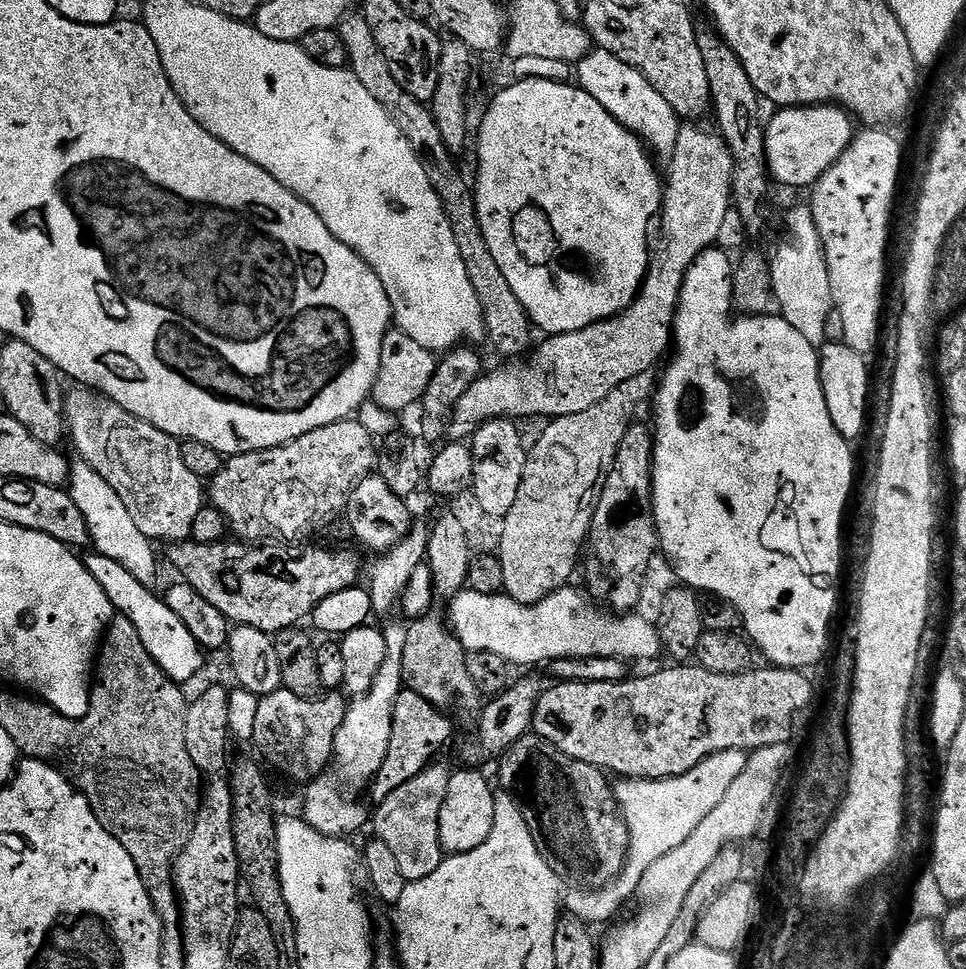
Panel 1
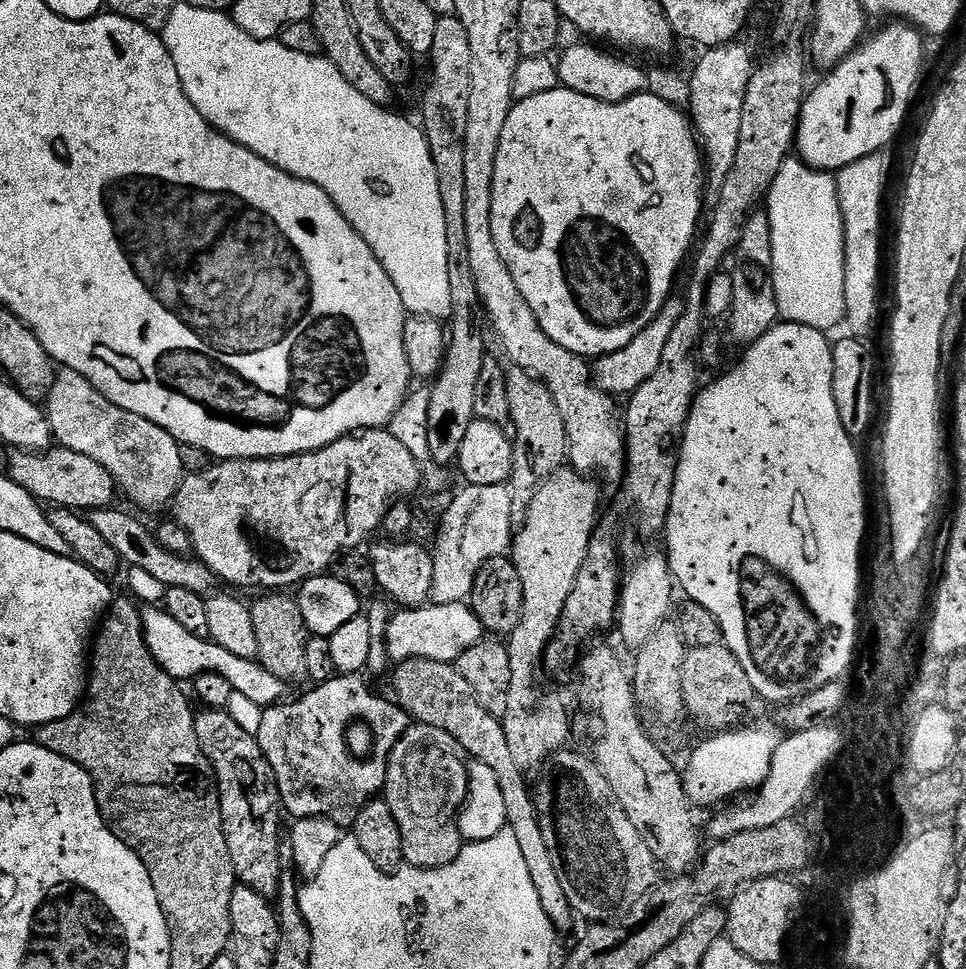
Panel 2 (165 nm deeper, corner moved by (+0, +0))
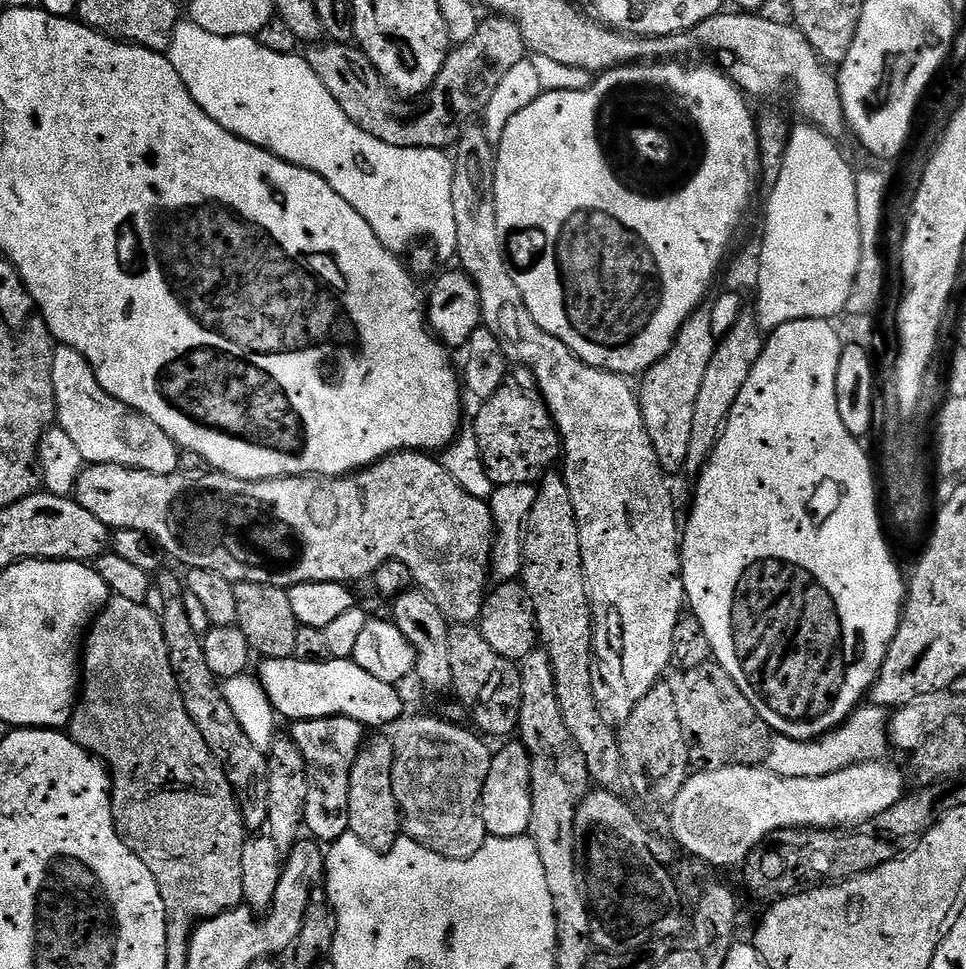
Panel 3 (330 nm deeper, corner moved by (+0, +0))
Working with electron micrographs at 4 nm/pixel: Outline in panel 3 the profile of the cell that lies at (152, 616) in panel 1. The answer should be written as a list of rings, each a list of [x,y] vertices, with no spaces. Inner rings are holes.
[[[264,660],[261,663],[258,679],[266,690],[266,698],[270,698],[272,709],[277,717],[288,719],[288,722],[297,720],[317,720],[331,716],[345,716],[354,718],[354,722],[363,724],[368,730],[384,730],[387,724],[395,725],[405,715],[404,700],[400,697],[400,688],[390,682],[382,682],[382,678],[374,678],[367,670],[362,670],[355,660]]]

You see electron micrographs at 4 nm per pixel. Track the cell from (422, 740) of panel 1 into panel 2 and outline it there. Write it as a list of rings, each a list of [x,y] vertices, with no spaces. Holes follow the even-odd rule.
[[[337,674],[325,684],[309,687],[309,692],[297,700],[288,698],[264,708],[262,726],[258,726],[256,740],[270,762],[283,811],[287,815],[289,812],[289,817],[301,820],[307,816],[321,816],[334,822],[340,829],[348,830],[355,825],[362,809],[383,793],[384,776],[388,773],[388,756],[410,727],[410,717],[395,699],[375,696],[364,678],[360,674]],[[357,722],[367,724],[376,739],[374,754],[367,758],[353,756],[346,742],[348,725]]]

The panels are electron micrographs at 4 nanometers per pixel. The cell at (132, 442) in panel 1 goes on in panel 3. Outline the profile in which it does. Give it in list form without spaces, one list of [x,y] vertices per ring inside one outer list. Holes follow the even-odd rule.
[[[57,347],[54,354],[54,394],[58,427],[70,434],[78,454],[88,464],[121,464],[150,474],[169,476],[180,467],[181,449],[146,414],[106,394],[86,358],[73,348]]]

